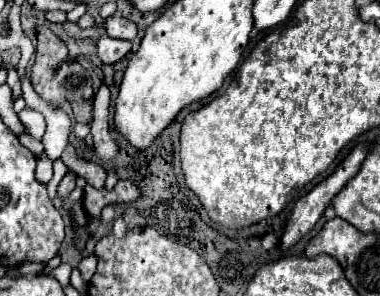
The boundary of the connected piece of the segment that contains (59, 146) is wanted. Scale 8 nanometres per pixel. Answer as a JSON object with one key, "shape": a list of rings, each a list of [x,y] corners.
{"shape":[[[22,80],[22,90],[24,90],[24,100],[30,108],[42,112],[42,116],[46,118],[46,132],[42,138],[44,144],[44,152],[46,156],[54,162],[60,158],[60,154],[64,152],[64,148],[68,146],[68,134],[72,132],[72,122],[68,118],[68,114],[62,108],[52,108],[48,102],[40,100],[40,96],[34,92],[30,80]]]}

